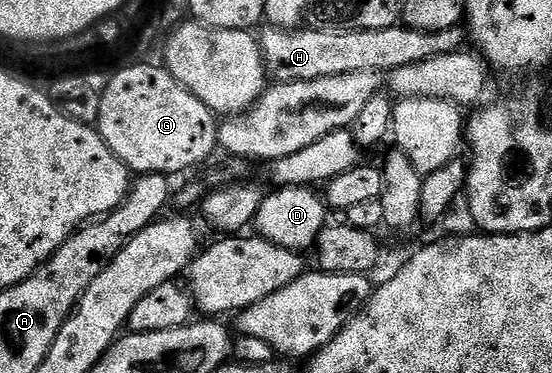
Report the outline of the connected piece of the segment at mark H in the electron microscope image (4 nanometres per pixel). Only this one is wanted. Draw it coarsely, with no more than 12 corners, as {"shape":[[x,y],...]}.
{"shape":[[269,25],[274,83],[389,73],[461,51],[461,26],[367,31]]}

